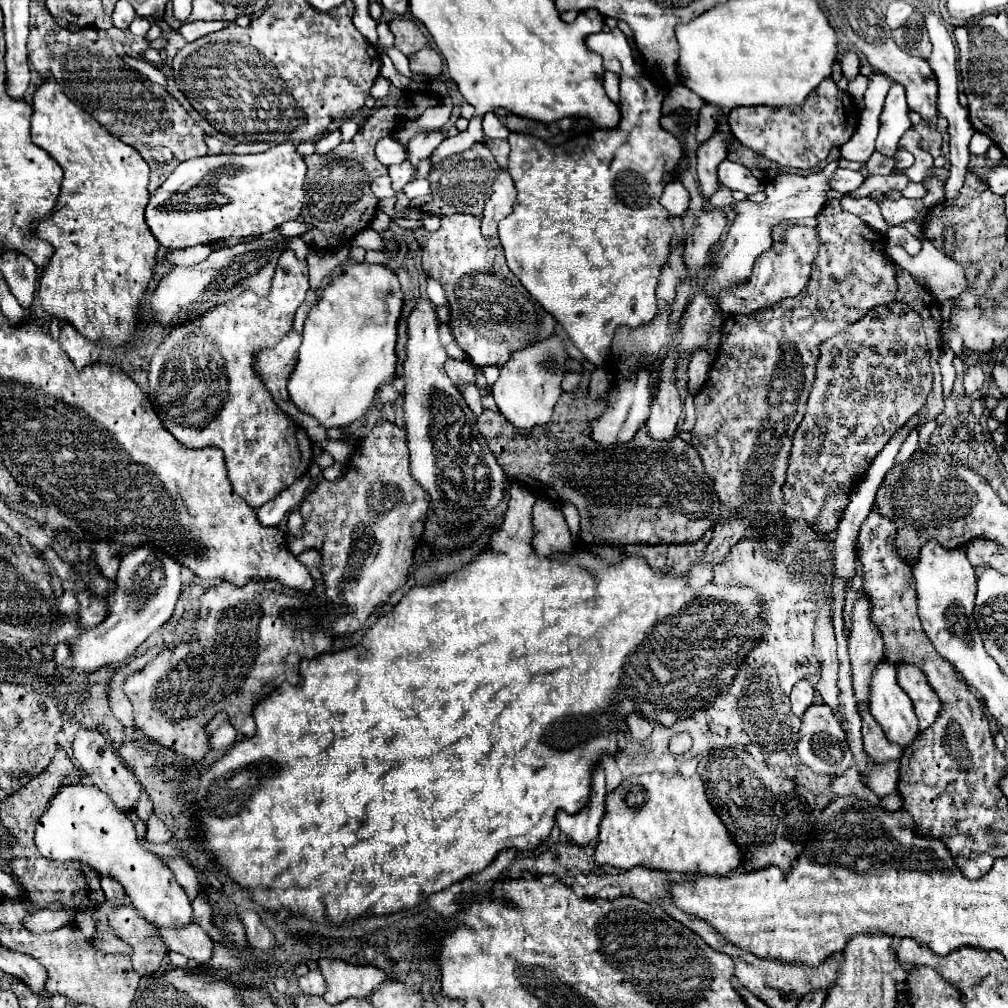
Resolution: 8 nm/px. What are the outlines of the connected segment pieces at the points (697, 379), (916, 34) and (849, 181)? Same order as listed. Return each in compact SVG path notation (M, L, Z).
M699 350L697 354L691 358L689 366L687 366L687 376L689 376L689 394L695 396L699 392L699 388L703 386L703 382L707 382L707 376L711 372L713 356L707 351Z
M915 12L905 26L893 30L893 38L899 44L899 48L903 48L907 54L921 56L921 58L927 60L929 54L931 54L931 42L927 38L927 30L921 22L923 20Z
M837 168L833 174L833 180L831 180L831 188L841 194L851 194L863 184L863 180L865 178L861 172L853 172L849 168Z

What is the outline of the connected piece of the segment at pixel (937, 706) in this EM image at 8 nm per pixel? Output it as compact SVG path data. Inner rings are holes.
M897 664L897 684L907 692L919 718L919 730L929 728L941 710L941 702L915 664Z

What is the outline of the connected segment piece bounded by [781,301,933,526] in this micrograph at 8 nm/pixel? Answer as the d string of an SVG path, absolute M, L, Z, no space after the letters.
M893 301L891 304L873 308L859 322L847 326L843 332L825 340L819 346L819 360L815 382L807 400L807 414L795 430L787 480L783 484L783 518L785 520L803 520L811 526L811 520L819 516L829 494L843 492L851 494L857 488L859 480L865 476L865 464L871 464L873 458L883 450L889 438L915 414L923 408L931 386L933 374L929 368L929 350L923 342L922 318L907 304Z

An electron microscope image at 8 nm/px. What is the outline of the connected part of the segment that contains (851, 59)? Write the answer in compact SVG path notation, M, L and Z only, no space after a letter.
M853 52L845 54L845 56L841 58L841 70L843 70L843 76L845 76L849 82L855 80L855 76L859 76L859 58L857 58L857 54L853 54Z

